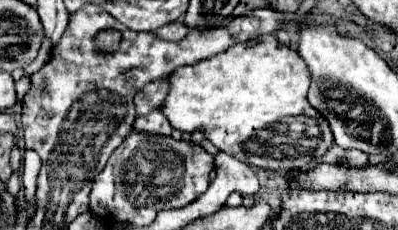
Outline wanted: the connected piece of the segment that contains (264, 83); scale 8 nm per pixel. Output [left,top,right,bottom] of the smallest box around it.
[162,35,334,169]

